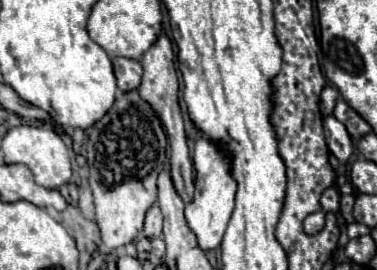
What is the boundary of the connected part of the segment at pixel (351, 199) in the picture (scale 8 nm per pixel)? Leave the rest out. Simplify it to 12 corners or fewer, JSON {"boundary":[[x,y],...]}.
{"boundary":[[342,195],[341,214],[348,223],[354,222],[352,208],[355,197]]}

